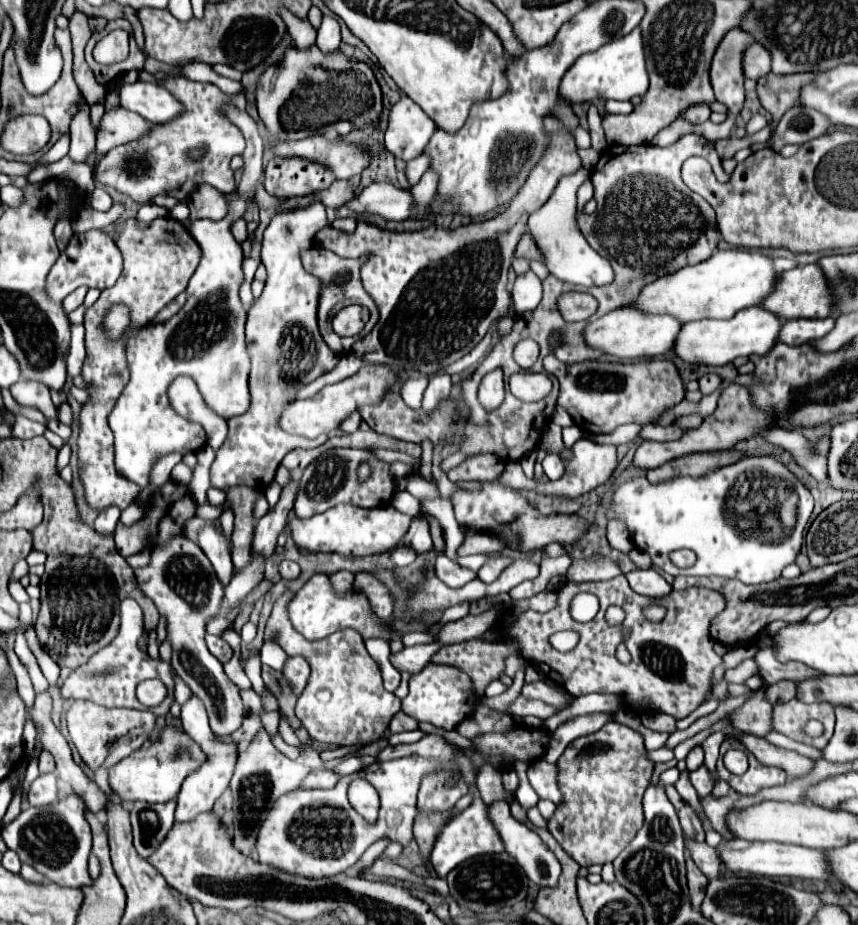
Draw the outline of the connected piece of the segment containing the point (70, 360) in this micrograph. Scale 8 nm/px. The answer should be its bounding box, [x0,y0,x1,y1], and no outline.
[67,326,85,376]

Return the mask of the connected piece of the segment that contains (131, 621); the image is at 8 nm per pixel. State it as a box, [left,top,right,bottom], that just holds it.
[61,598,173,714]

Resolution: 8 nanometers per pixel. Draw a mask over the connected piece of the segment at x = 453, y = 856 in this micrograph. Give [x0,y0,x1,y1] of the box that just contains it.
[431,752,503,878]

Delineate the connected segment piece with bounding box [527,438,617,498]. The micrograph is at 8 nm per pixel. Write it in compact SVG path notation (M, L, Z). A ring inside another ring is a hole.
M583 438L575 442L571 450L573 458L565 464L567 474L561 480L547 484L527 484L527 490L563 498L577 498L607 482L617 466L615 446L601 446Z

